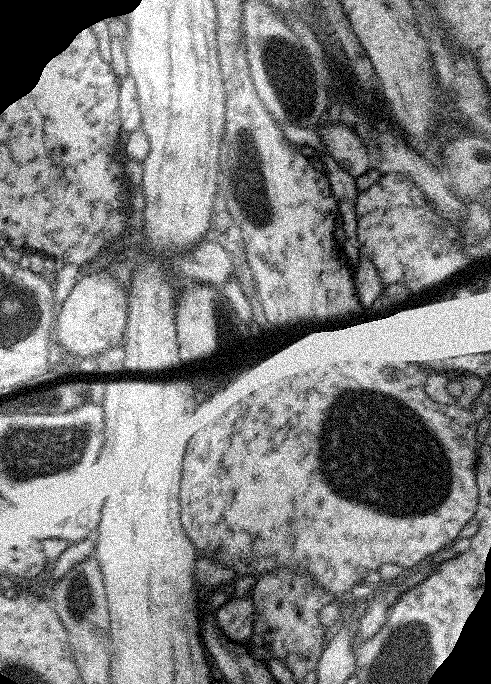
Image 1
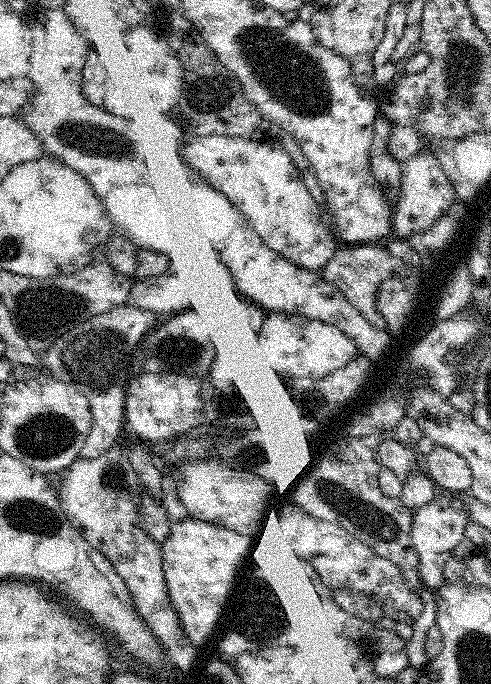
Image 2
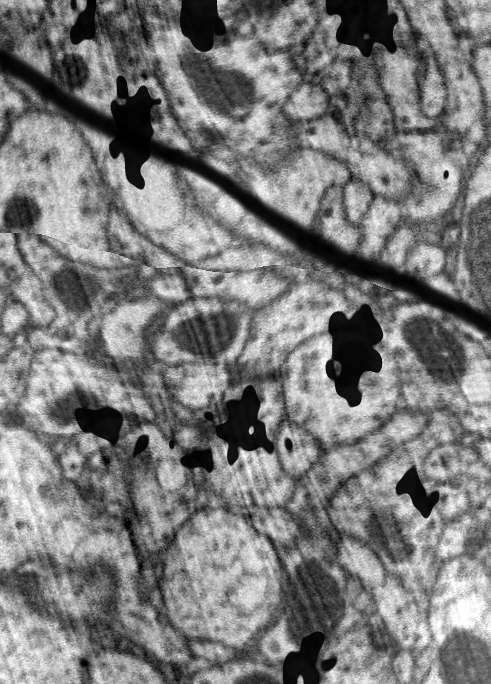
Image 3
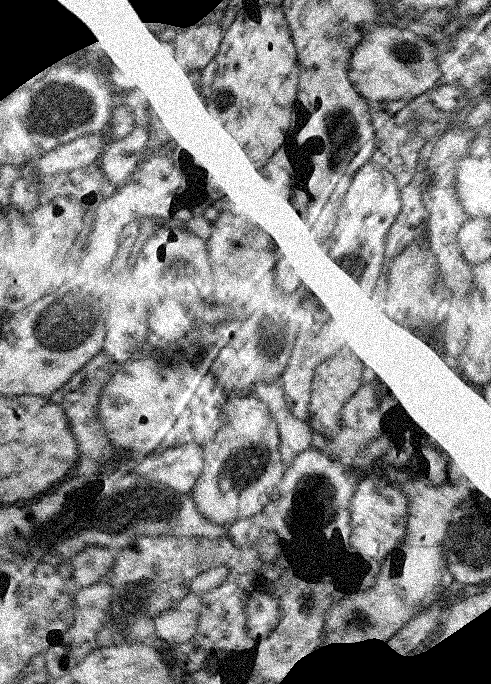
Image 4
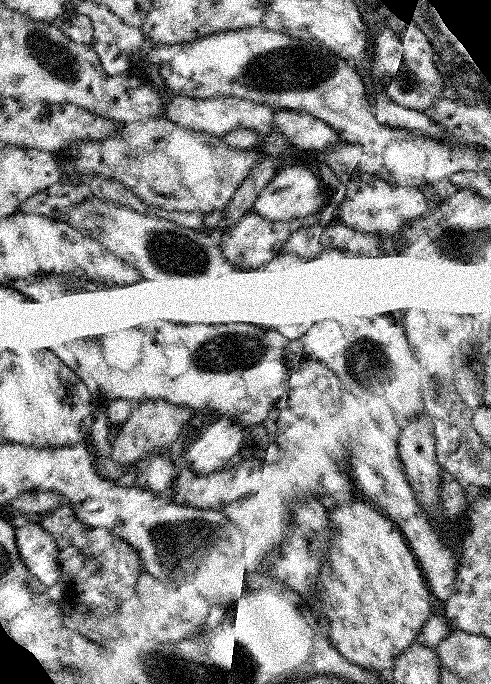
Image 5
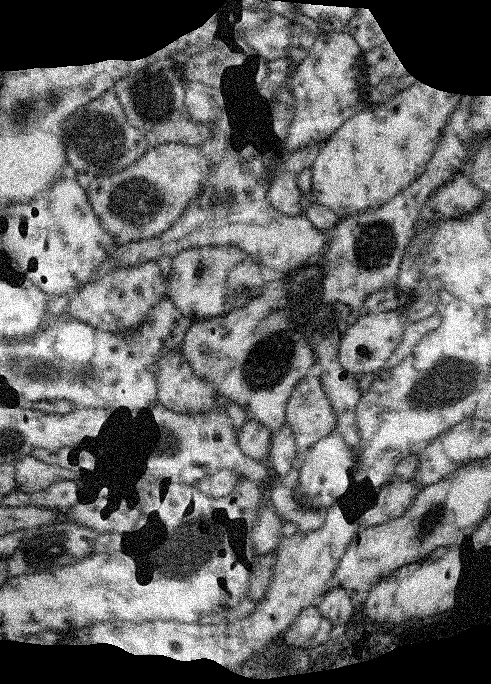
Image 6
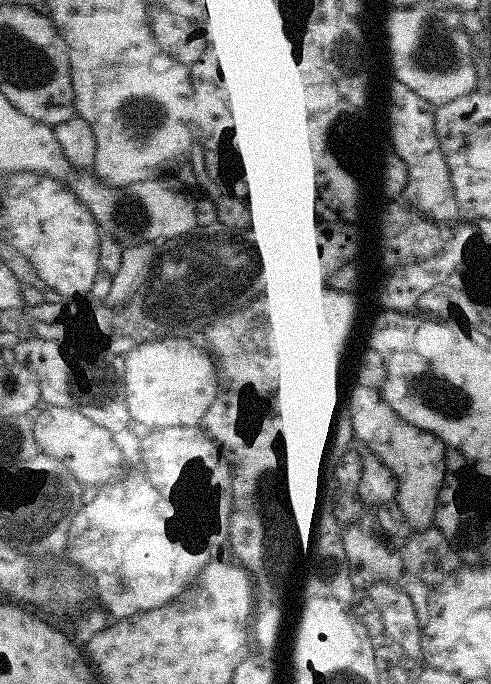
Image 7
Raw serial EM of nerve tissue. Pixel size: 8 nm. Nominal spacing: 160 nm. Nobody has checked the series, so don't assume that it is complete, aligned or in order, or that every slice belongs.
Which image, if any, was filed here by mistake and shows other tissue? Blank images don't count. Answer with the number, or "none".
1

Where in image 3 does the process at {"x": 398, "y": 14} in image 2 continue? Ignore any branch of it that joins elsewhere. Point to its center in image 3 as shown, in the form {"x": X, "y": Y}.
{"x": 323, "y": 52}

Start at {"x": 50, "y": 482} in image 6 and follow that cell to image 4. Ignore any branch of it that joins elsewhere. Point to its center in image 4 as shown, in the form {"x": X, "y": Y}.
{"x": 176, "y": 629}

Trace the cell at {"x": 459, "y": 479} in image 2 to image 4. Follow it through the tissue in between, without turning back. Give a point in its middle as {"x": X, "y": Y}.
{"x": 263, "y": 617}

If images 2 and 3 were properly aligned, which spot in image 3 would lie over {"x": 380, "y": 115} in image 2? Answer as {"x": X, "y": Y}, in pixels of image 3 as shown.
{"x": 325, "y": 125}

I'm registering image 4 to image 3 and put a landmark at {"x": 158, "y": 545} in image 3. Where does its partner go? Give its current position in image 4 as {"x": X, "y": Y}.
{"x": 1, "y": 387}

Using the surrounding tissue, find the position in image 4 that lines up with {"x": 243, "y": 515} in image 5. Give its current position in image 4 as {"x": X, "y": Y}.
{"x": 97, "y": 350}

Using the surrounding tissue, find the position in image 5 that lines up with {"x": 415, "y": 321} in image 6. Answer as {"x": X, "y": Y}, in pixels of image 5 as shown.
{"x": 100, "y": 213}

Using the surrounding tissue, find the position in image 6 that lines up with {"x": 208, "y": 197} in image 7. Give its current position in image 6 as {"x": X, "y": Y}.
{"x": 392, "y": 313}

